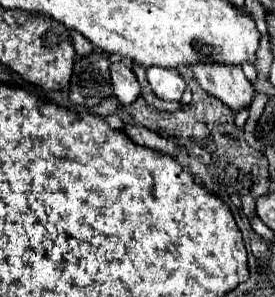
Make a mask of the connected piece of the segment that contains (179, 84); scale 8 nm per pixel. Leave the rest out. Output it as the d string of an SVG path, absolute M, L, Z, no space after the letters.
M152 67L146 71L146 75L148 75L148 83L150 83L150 87L158 99L178 101L182 97L186 83L178 71Z

